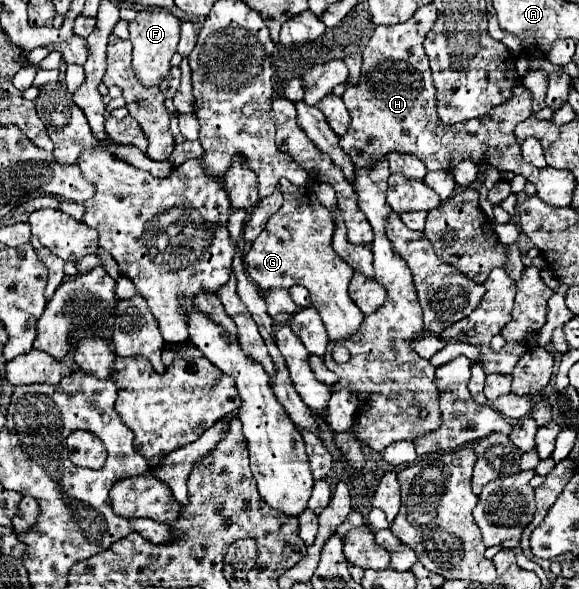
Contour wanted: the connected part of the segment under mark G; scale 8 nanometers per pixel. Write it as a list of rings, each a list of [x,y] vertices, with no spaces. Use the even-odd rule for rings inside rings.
[[[280,180],[278,186],[284,202],[246,254],[246,272],[260,290],[290,288],[292,284],[308,288],[312,306],[322,316],[328,338],[346,340],[358,332],[364,316],[348,296],[354,270],[344,260],[338,260],[338,254],[332,250],[334,220],[330,210],[318,202],[312,188],[298,188],[288,180]]]

